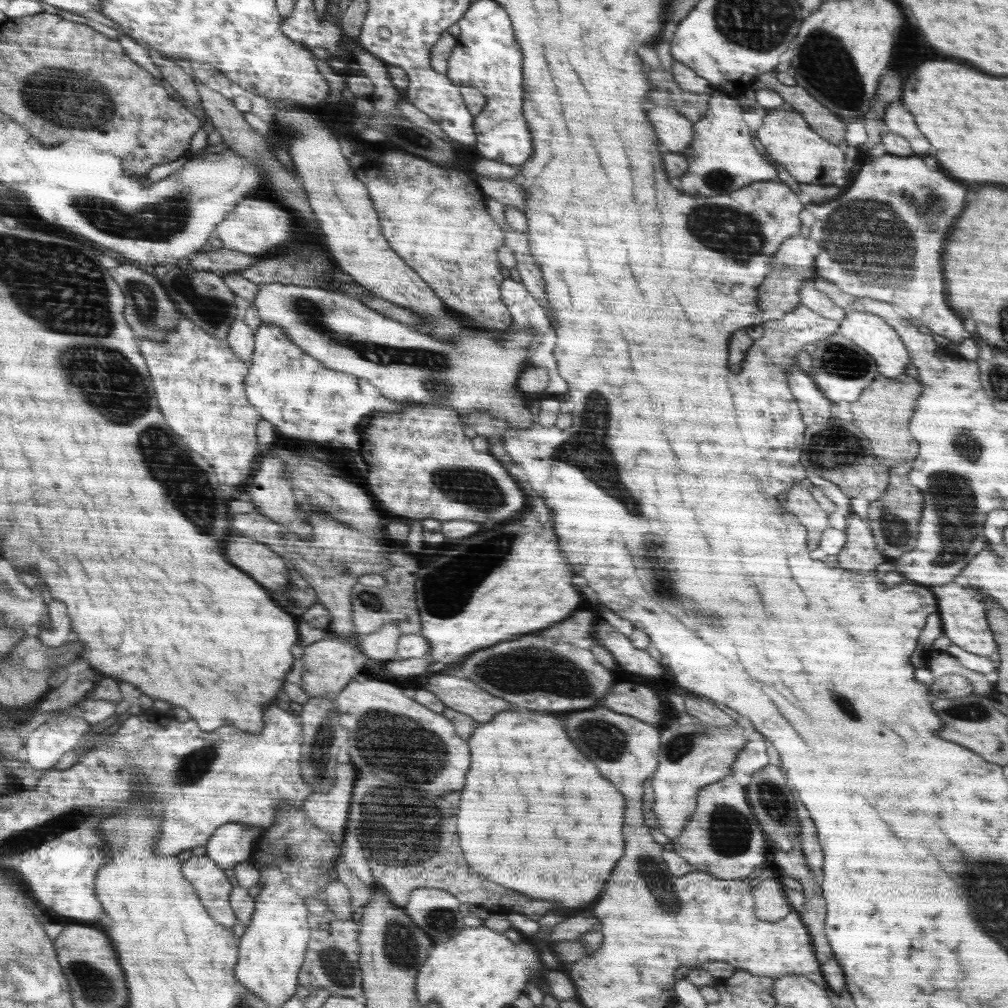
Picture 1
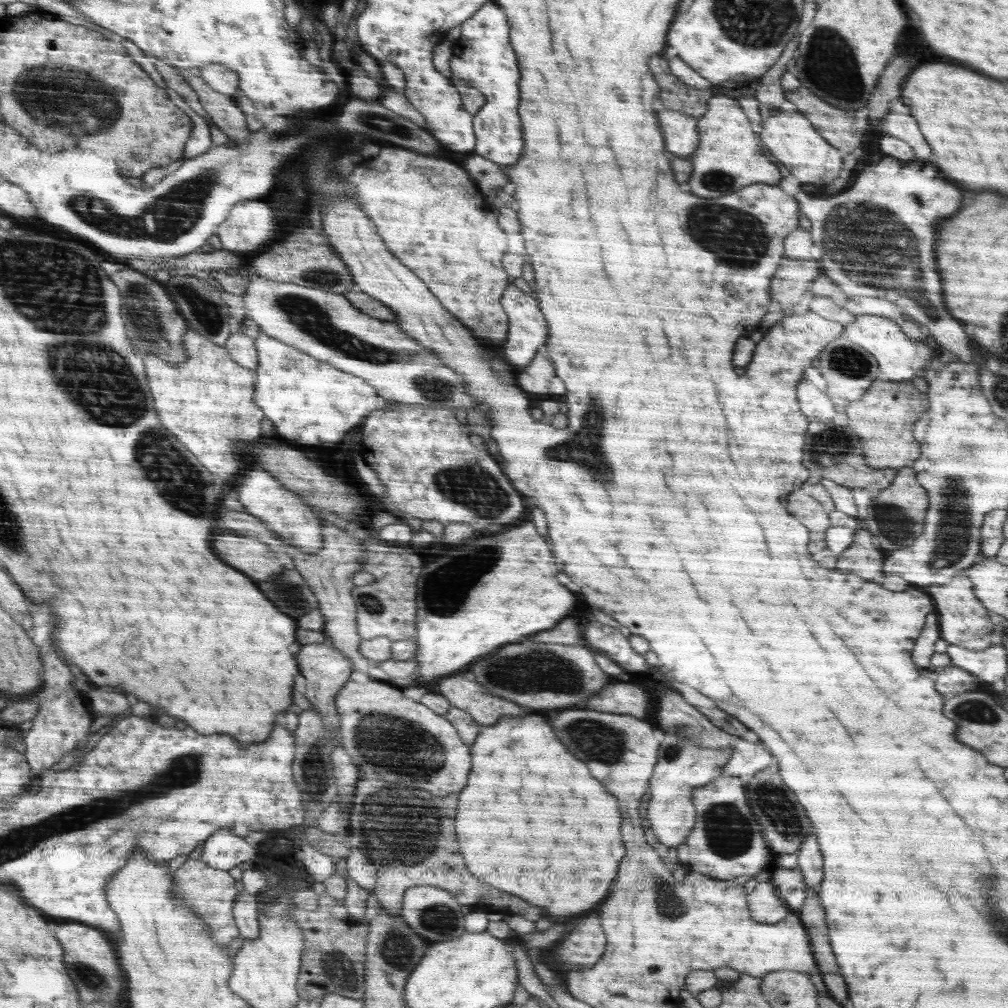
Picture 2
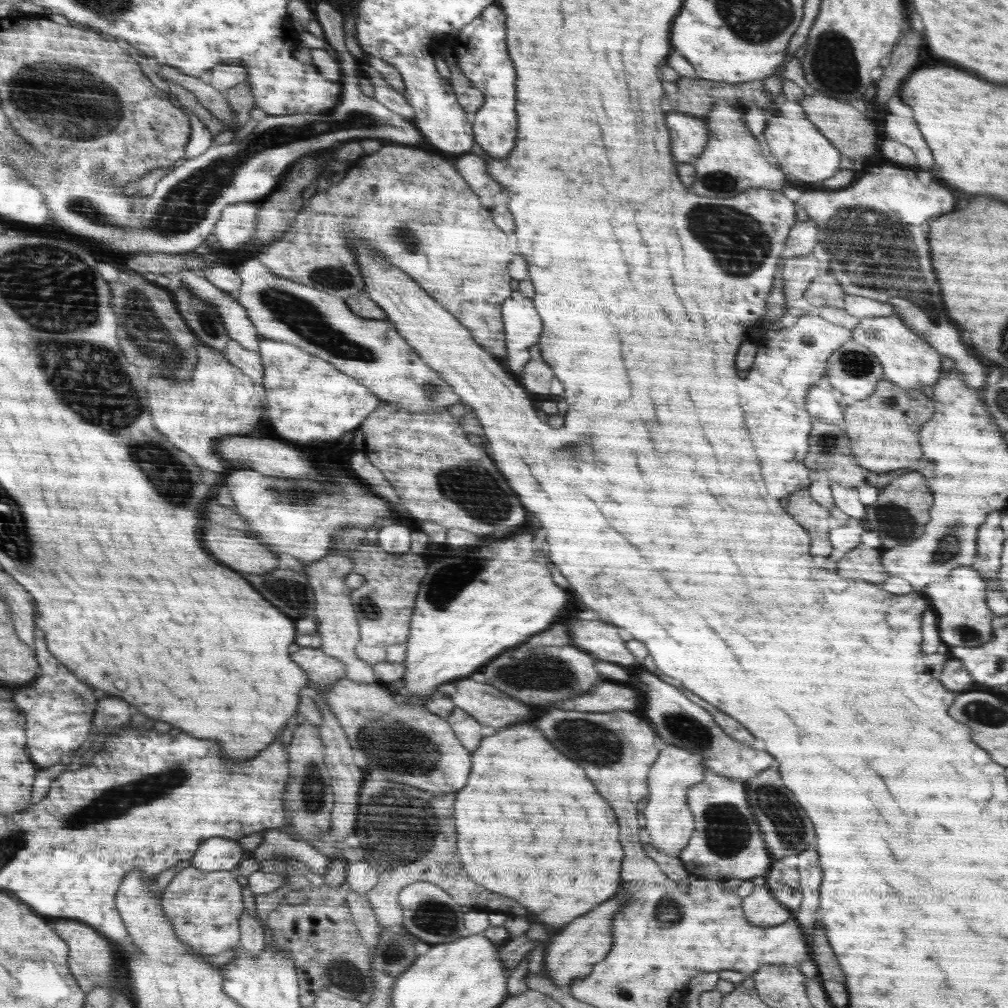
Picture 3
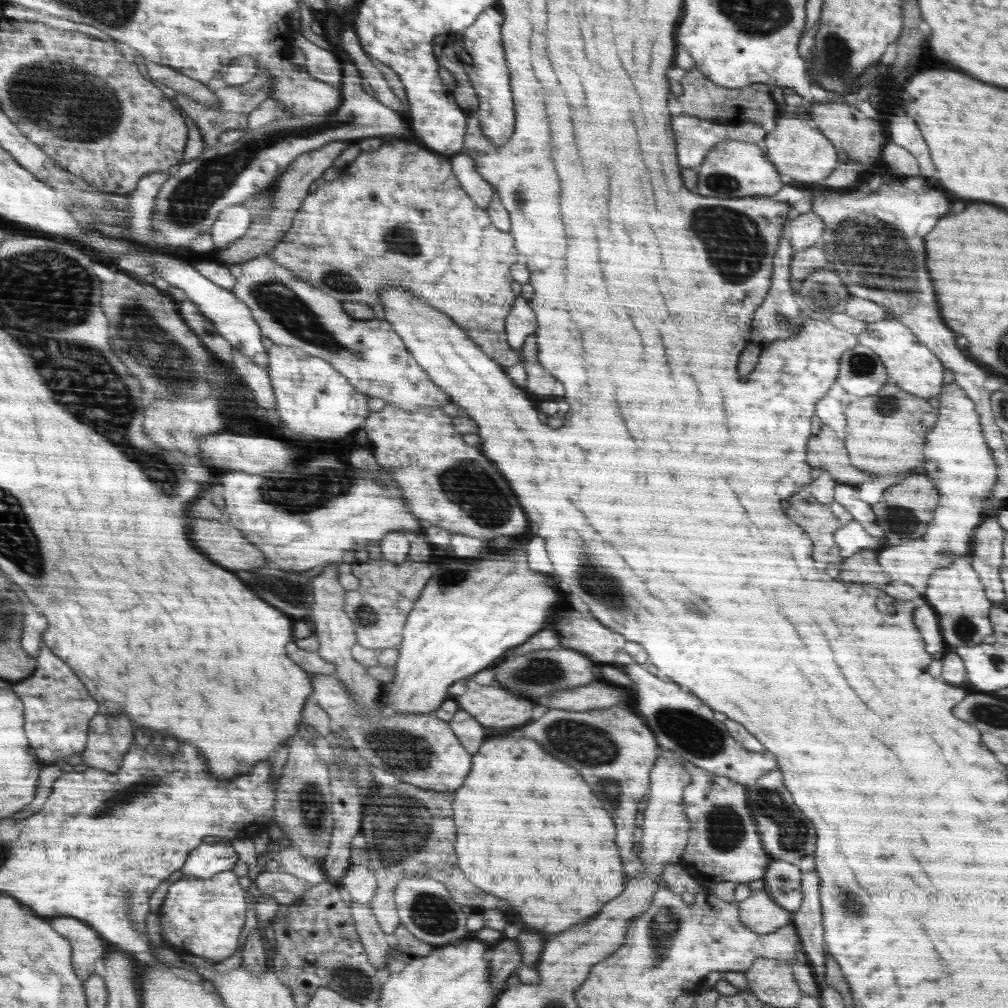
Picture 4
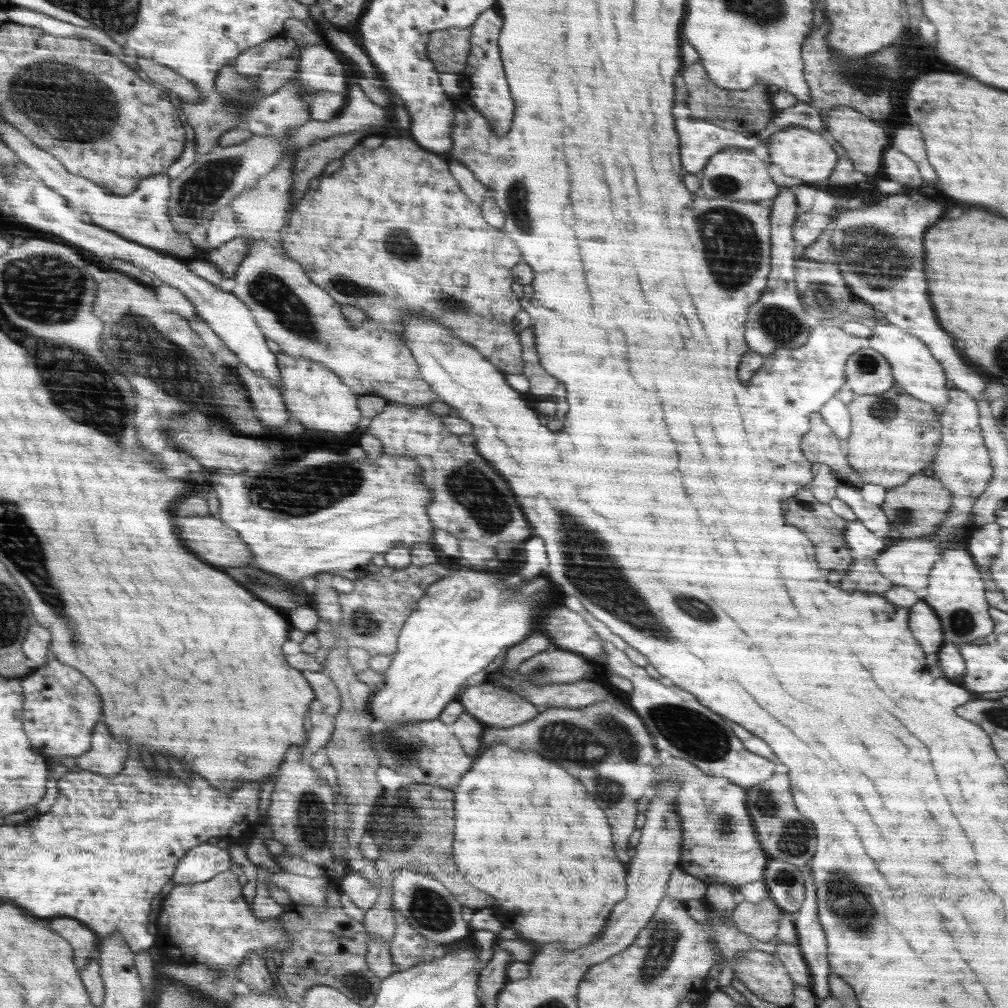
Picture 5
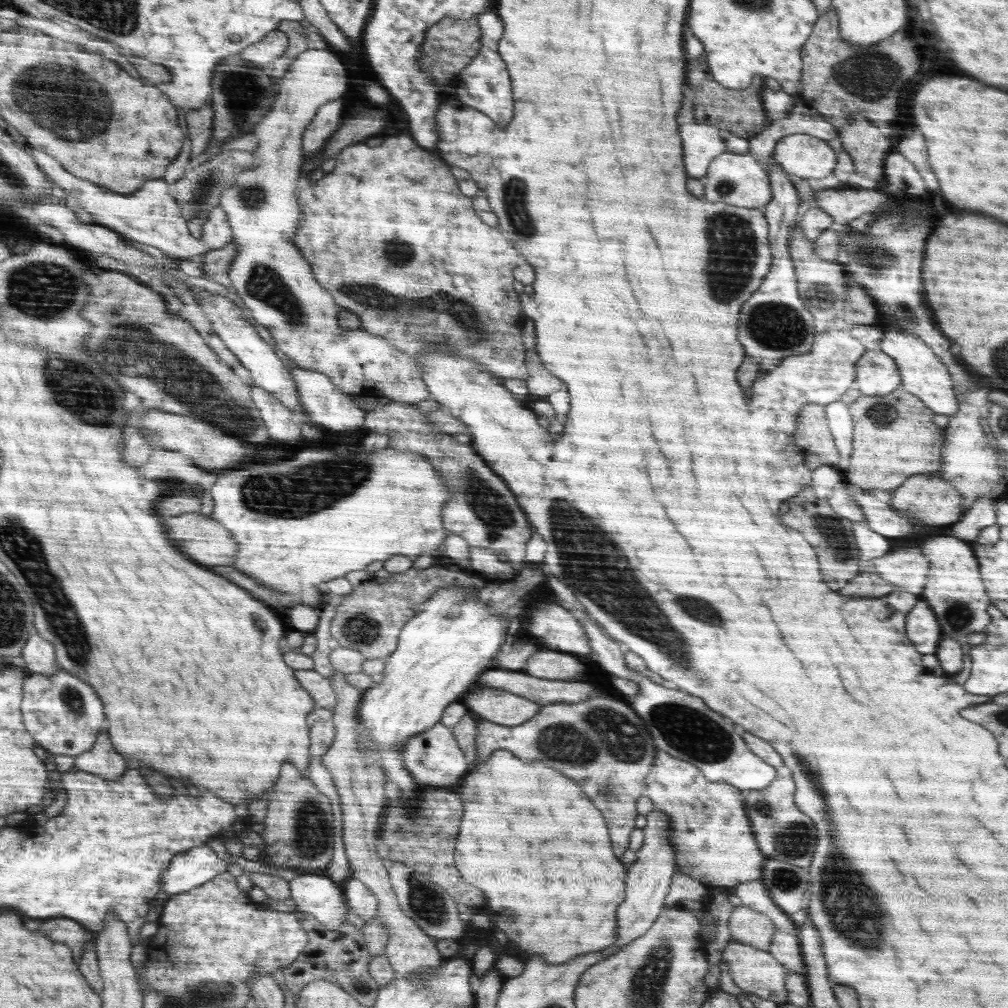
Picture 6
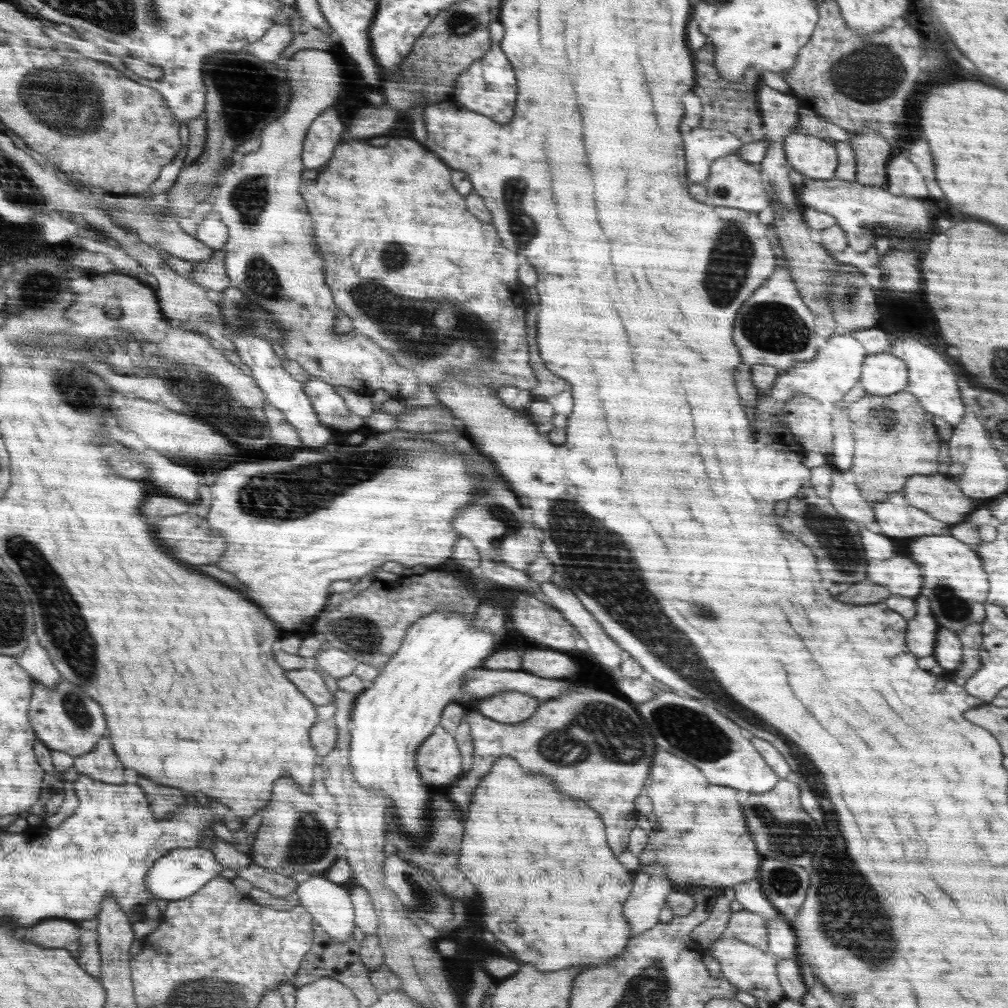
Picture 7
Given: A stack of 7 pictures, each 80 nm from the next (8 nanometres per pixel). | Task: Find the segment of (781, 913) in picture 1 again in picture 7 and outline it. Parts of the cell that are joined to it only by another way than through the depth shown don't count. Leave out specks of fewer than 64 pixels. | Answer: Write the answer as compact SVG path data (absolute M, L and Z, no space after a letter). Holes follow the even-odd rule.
M746 909L731 911L726 930L729 936L768 952L770 934L768 922L762 915Z

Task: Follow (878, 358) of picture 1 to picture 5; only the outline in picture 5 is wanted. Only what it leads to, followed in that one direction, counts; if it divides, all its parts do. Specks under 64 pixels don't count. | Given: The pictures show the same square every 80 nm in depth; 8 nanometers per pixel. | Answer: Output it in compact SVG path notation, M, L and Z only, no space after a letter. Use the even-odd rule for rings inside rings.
M876 322L873 333L865 340L865 346L879 352L891 366L891 373L895 383L918 400L930 403L934 408L945 407L948 402L948 386L942 365L934 358L928 346L920 342L919 338L908 334L899 326L888 322Z

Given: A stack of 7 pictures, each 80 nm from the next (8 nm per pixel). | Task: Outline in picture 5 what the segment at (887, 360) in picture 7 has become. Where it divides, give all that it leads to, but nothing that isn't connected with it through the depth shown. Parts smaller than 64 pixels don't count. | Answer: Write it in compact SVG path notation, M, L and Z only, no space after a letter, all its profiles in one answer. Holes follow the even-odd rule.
M867 346L847 358L845 374L845 383L856 394L879 395L895 383L888 361Z

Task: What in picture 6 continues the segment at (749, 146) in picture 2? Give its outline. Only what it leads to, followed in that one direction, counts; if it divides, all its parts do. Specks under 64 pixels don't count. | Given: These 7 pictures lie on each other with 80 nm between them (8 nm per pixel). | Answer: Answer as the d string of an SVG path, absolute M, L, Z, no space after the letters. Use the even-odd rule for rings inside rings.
M722 153L711 162L705 177L703 200L707 202L722 202L730 206L740 206L751 209L767 206L774 200L774 191L768 184L765 168L758 164L758 159L752 153L736 154Z

